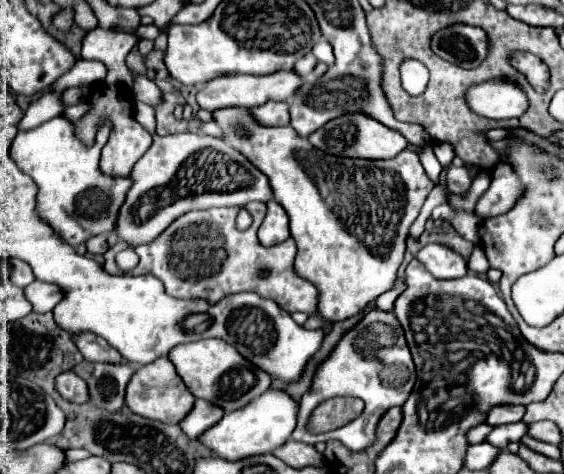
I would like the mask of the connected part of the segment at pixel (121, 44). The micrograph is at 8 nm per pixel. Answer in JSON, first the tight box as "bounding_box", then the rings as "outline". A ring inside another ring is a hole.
{"bounding_box":[82,30,138,90],"outline":[[[88,30],[82,38],[82,58],[100,60],[108,66],[107,84],[123,84],[130,90],[134,84],[134,74],[126,65],[126,56],[138,43],[135,34],[102,30]]]}

